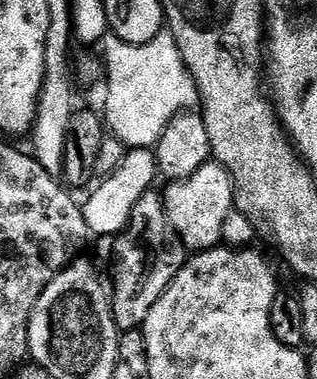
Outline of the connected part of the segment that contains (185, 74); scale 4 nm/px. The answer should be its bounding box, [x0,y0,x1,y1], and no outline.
[102,31,200,149]

